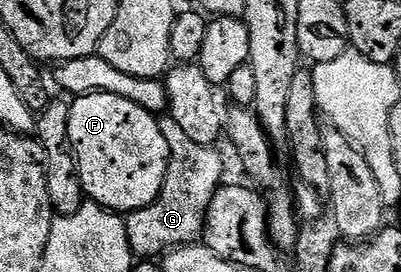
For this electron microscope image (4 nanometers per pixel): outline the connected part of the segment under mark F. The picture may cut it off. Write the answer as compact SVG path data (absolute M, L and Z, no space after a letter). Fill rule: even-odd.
M113 94L77 97L70 105L68 144L76 160L76 171L80 174L84 193L95 205L113 212L131 212L146 208L160 195L168 171L170 148L166 144L166 136L162 136L157 115L146 112L146 108L138 108L138 104L130 104L130 100L122 100L122 96Z

